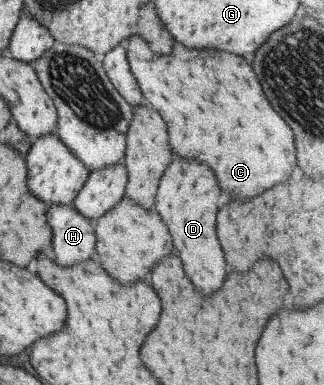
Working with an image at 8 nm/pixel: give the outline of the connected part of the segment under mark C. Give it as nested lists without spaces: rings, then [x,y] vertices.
[[[141,37],[126,41],[125,48],[142,94],[167,123],[173,151],[211,167],[229,197],[251,199],[289,179],[295,167],[293,131],[273,111],[243,57],[213,49],[187,49],[179,43],[173,53],[157,57]]]

